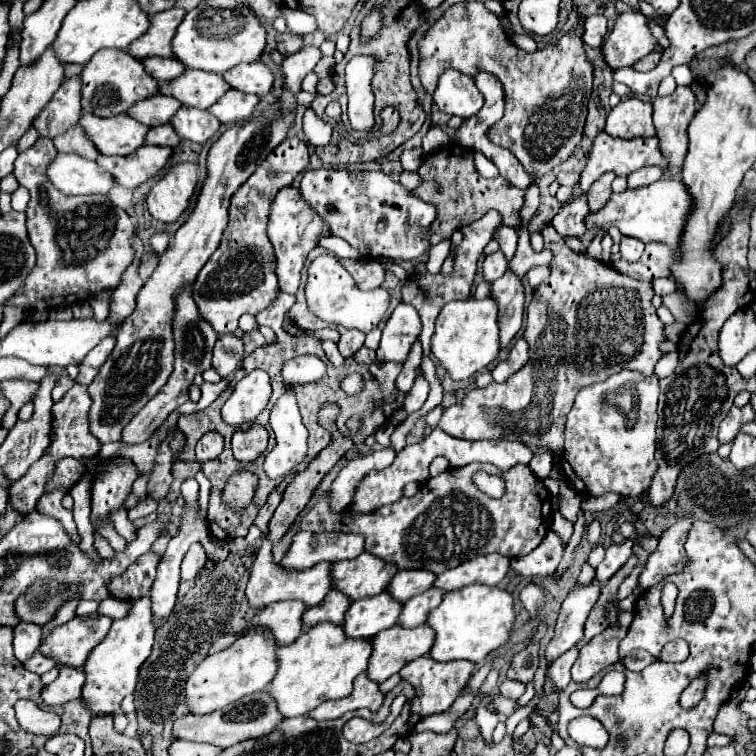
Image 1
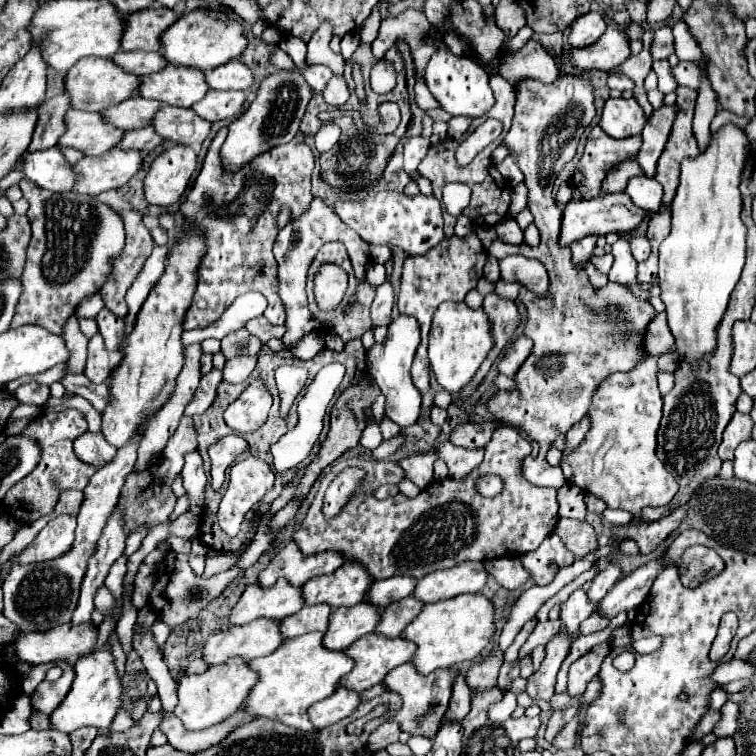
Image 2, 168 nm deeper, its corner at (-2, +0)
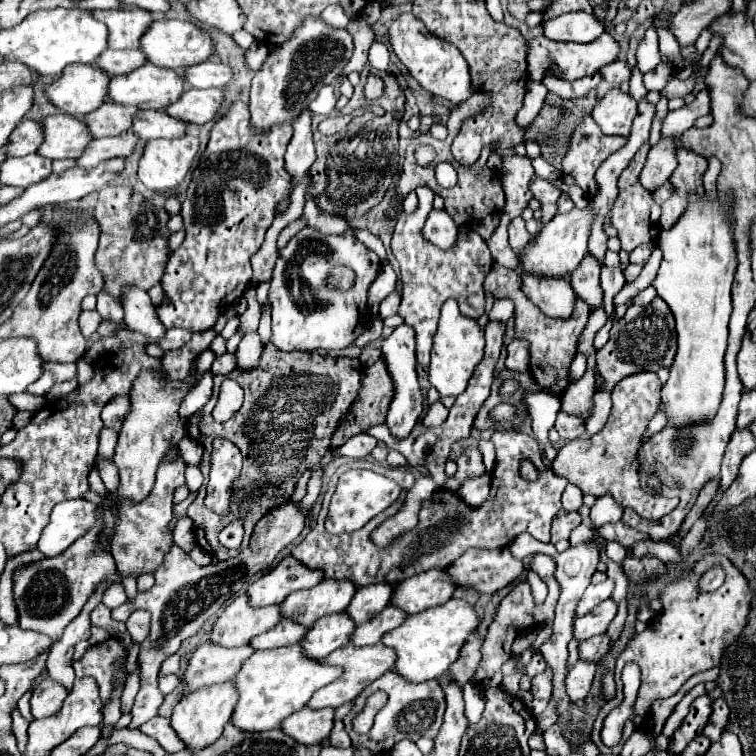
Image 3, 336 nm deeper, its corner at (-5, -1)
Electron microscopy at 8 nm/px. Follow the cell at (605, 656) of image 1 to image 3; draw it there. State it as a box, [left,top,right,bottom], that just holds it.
[566,660,598,702]

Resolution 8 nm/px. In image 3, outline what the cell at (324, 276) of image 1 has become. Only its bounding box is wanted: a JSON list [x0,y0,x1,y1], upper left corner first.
[380,292,400,318]

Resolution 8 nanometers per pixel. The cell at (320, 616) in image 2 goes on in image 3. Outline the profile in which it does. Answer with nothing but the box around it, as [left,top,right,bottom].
[250,618,306,650]

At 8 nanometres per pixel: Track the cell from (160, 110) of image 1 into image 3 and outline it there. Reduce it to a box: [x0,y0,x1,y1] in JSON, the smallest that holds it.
[84,102,138,138]

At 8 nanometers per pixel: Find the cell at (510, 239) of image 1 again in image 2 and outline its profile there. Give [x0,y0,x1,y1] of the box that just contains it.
[495,217,523,245]

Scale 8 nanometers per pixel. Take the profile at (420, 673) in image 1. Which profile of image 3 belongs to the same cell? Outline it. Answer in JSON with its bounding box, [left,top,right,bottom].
[344,672,446,754]

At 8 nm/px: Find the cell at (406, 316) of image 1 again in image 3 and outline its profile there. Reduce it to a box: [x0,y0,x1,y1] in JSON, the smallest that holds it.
[380,324,422,438]

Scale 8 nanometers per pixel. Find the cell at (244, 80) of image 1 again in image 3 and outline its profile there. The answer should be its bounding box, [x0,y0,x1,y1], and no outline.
[184,60,232,88]

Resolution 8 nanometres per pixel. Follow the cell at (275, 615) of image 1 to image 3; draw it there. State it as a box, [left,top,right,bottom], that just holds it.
[184,642,256,694]

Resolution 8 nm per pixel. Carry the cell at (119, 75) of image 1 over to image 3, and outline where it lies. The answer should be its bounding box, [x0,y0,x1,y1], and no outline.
[46,64,110,118]

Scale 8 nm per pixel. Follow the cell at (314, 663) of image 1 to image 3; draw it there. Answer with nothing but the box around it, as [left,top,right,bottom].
[232,644,342,732]

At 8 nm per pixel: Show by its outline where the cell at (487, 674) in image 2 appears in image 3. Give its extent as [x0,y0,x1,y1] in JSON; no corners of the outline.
[474,554,560,686]

